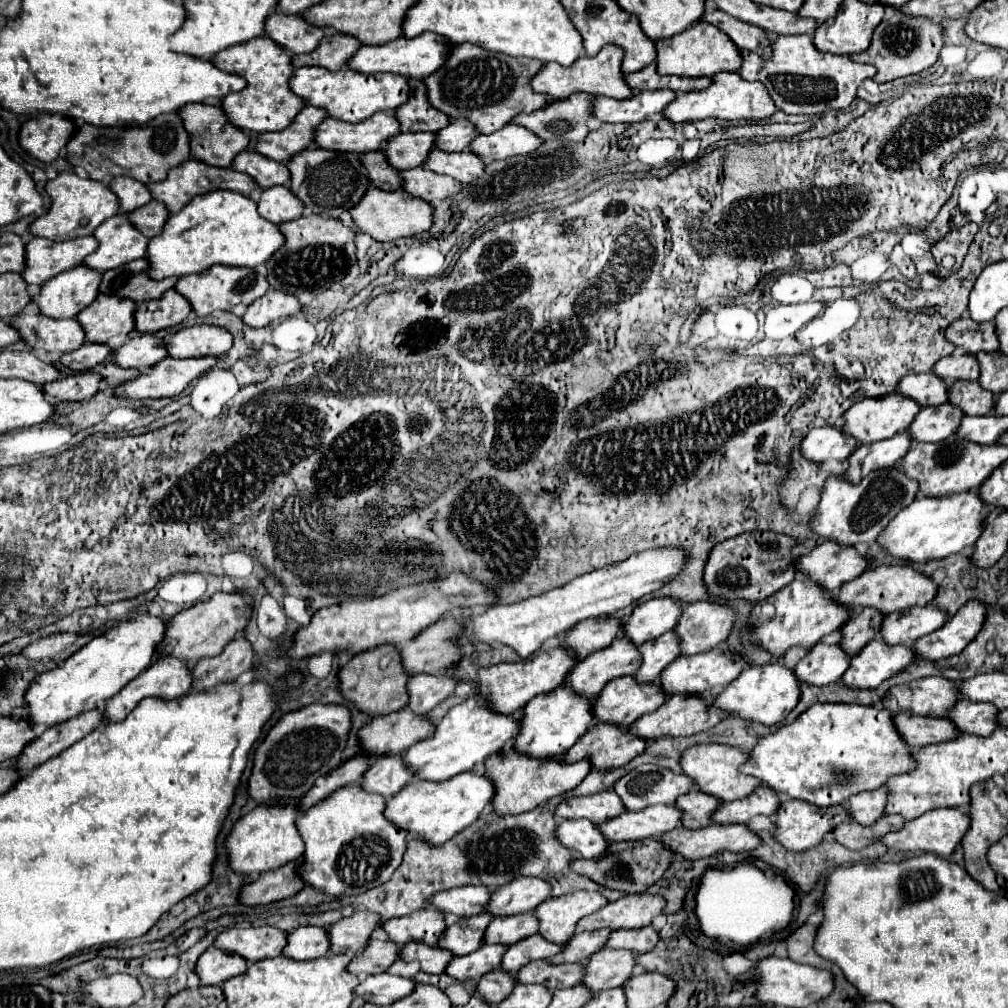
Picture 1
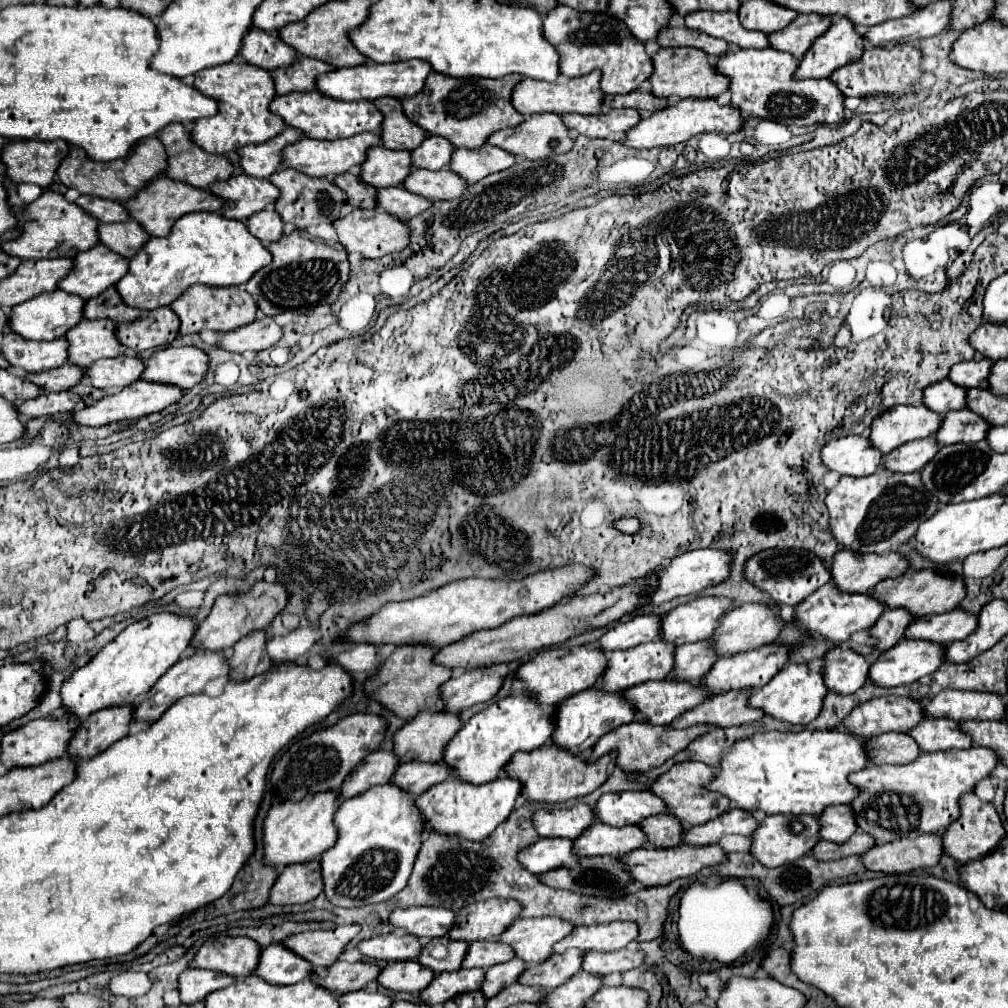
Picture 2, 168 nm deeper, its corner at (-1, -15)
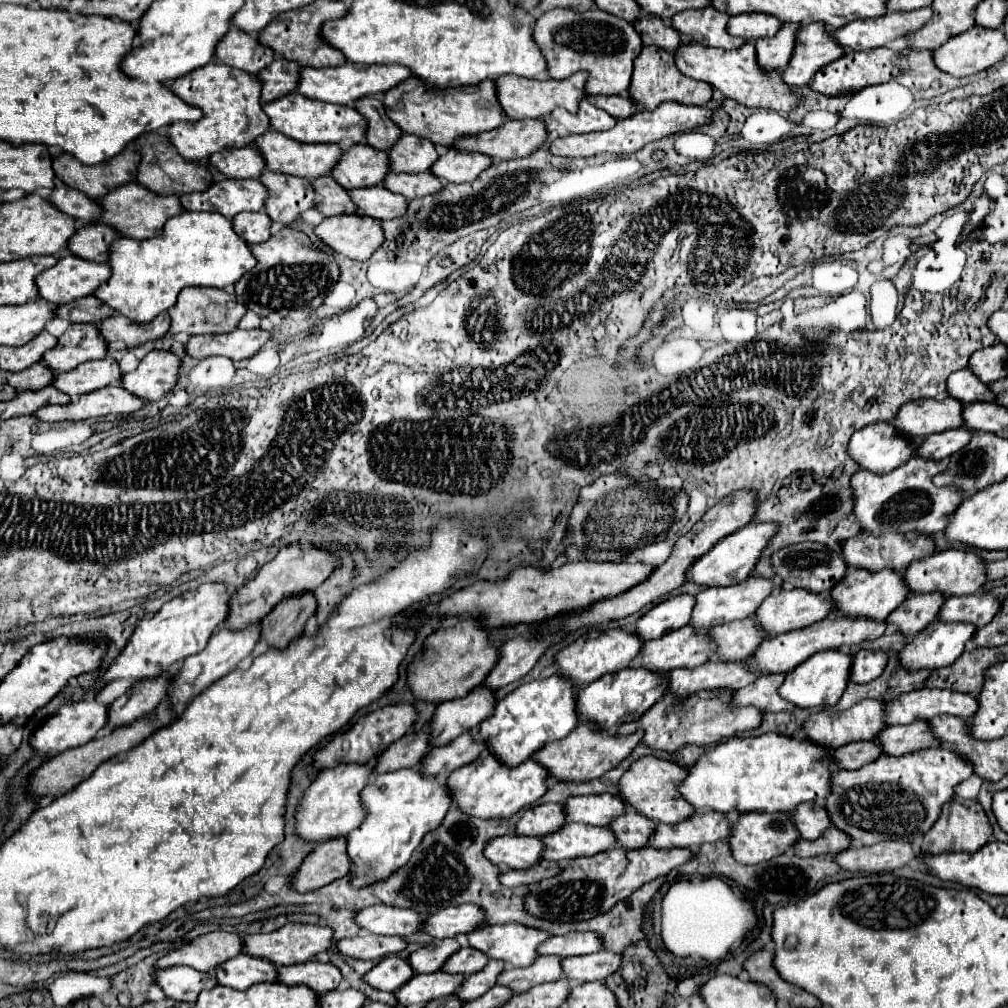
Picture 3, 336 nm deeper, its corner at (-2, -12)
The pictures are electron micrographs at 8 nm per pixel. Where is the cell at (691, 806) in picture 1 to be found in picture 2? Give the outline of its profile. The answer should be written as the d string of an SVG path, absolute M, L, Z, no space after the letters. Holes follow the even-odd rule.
M664 812L658 816L650 816L650 820L644 820L640 826L648 834L648 846L674 848L682 842L684 826L674 818L674 814Z

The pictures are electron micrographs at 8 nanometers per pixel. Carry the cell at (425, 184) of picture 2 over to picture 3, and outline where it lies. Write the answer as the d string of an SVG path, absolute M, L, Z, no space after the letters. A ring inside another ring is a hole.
M425 171L425 173L417 173L417 175L387 173L383 187L389 189L391 193L407 197L407 199L417 199L417 197L425 197L429 193L437 193L443 185L439 179L431 177L429 171Z

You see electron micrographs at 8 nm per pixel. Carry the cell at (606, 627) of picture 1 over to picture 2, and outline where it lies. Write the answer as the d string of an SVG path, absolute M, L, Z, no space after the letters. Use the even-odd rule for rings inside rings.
M648 614L634 616L632 620L618 622L614 628L602 634L598 646L602 648L602 652L614 652L614 650L628 650L642 642L656 640L658 624L660 624L660 616L648 616Z

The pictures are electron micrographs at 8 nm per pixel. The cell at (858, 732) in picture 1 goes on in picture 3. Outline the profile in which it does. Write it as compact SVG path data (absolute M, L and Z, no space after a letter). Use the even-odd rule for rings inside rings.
M765 733L759 737L731 737L717 743L713 749L703 753L693 767L687 769L687 777L677 787L679 795L697 811L713 809L719 813L775 813L775 811L791 811L795 805L803 801L815 801L827 797L827 789L831 789L831 761L827 761L831 749L817 747L805 739L791 739L777 733Z

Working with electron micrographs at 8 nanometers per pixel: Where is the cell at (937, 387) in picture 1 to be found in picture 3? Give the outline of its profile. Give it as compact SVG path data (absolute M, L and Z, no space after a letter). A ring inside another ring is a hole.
M961 369L959 373L953 373L947 381L949 395L961 395L959 401L963 403L975 403L975 401L995 401L995 393L979 381L971 369Z

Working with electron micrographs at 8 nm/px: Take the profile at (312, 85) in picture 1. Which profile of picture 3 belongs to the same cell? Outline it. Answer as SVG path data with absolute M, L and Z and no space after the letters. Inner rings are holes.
M287 93L271 103L265 103L263 111L269 117L271 129L275 129L299 143L341 143L341 141L361 143L367 133L367 121L363 121L363 117L359 113L355 113L353 107L311 101L299 93Z

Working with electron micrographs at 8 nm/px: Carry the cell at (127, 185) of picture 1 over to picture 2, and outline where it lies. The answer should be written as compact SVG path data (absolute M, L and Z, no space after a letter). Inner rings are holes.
M80 196L76 200L82 208L86 208L98 222L126 222L130 220L130 212L124 208L124 204L116 200L106 200L106 198L94 198L94 196Z

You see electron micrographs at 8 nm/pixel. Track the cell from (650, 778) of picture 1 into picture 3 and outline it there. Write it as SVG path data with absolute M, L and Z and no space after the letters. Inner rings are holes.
M611 793L577 795L577 797L569 797L563 803L563 811L565 811L567 821L607 827L611 819L619 817L625 811L625 805L623 801L619 801L619 797Z

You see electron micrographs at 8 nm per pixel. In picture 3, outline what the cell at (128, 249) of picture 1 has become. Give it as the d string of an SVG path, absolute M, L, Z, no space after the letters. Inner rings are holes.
M63 257L51 269L39 273L35 279L39 297L53 305L71 303L79 297L91 295L109 277L109 265L95 265L93 261L79 261L79 257Z

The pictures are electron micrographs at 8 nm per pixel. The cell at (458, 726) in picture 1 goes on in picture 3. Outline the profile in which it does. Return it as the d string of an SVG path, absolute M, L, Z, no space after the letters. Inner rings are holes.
M551 675L547 679L537 679L517 687L495 707L495 713L481 723L475 739L487 739L493 747L493 753L503 765L515 767L529 759L533 753L543 749L551 741L567 737L579 723L577 711L577 689L573 681L565 675Z

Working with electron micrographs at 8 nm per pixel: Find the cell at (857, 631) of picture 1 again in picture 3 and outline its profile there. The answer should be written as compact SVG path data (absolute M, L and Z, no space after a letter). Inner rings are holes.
M935 591L935 593L913 593L895 609L889 617L887 623L895 623L903 635L915 637L915 633L921 633L929 623L937 619L937 613L941 611L945 603L945 595Z

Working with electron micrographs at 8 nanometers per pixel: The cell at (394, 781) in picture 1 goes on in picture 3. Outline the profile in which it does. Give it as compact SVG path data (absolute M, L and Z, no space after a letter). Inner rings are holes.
M463 733L455 737L449 745L433 747L427 757L421 761L421 771L445 779L455 769L475 761L487 749L487 741L475 741L475 733Z

